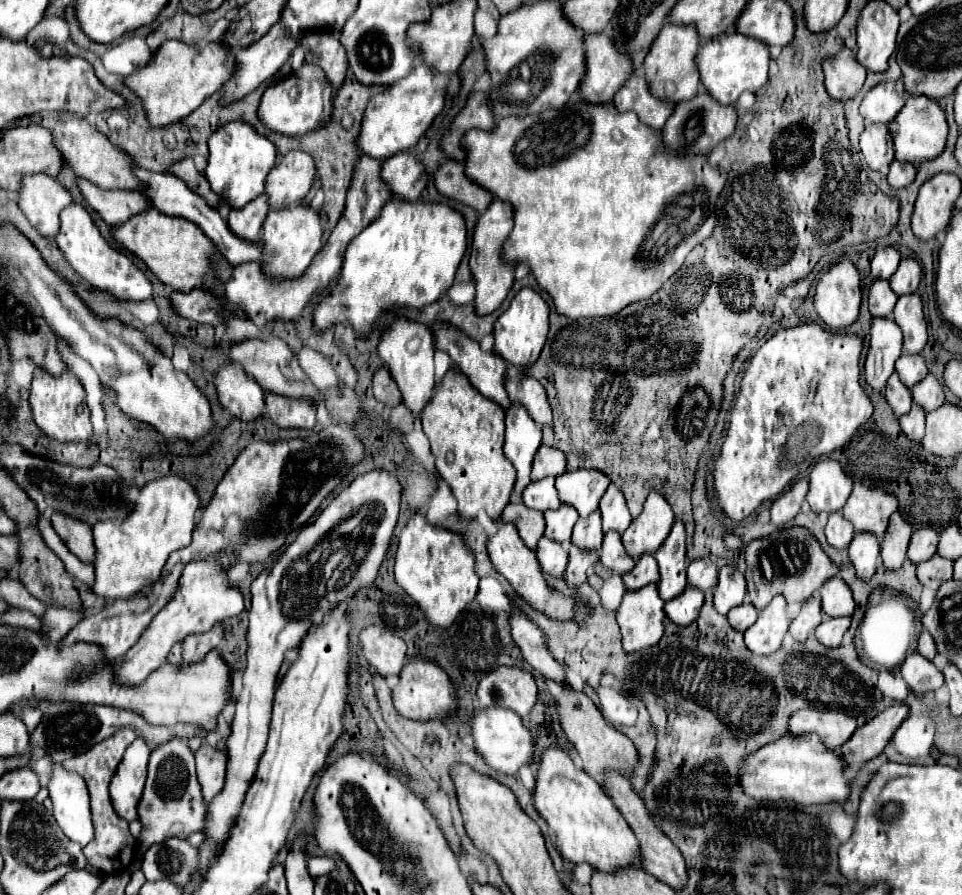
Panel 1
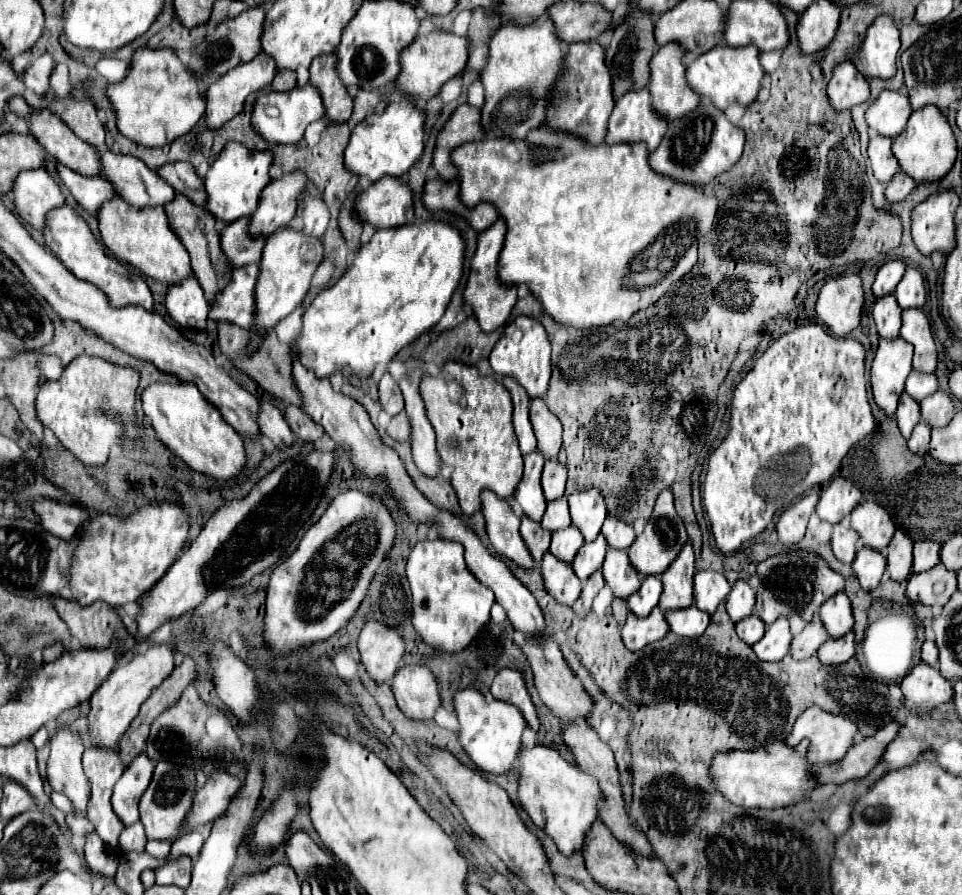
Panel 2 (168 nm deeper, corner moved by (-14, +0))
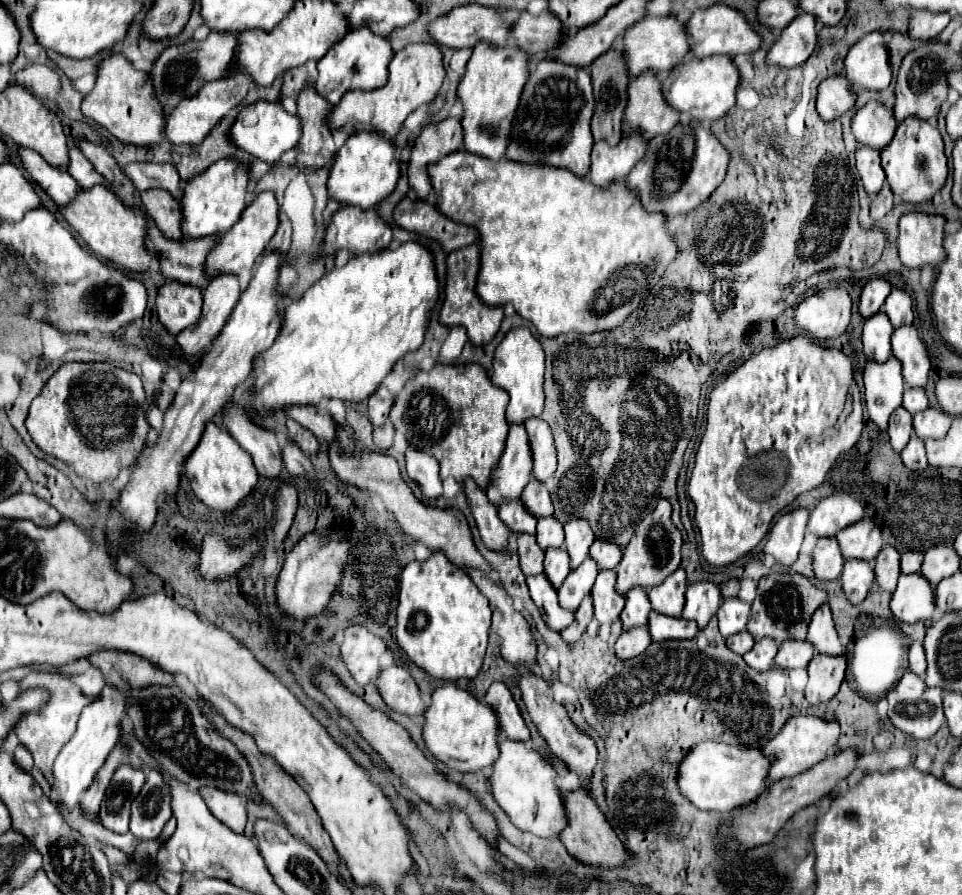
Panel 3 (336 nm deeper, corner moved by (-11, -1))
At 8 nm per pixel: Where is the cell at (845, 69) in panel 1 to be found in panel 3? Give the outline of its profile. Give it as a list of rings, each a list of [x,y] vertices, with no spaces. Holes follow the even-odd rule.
[[[844,74],[830,76],[818,86],[816,110],[818,110],[820,118],[826,122],[840,118],[844,112],[848,112],[854,106],[854,102],[856,102],[856,98],[854,98],[852,86]]]

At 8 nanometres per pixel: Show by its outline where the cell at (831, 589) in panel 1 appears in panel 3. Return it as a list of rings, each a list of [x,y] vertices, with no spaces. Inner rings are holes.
[[[822,604],[814,616],[812,616],[812,622],[808,626],[808,642],[814,644],[814,648],[818,652],[824,652],[824,654],[842,654],[844,652],[844,646],[840,644],[838,640],[838,632],[834,628],[834,620],[832,620],[832,610],[828,604]]]

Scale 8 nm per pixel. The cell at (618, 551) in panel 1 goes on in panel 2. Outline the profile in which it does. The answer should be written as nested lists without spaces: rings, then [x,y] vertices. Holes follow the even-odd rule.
[[[609,549],[603,561],[603,579],[613,591],[613,597],[627,599],[641,587],[641,575],[631,567],[627,551]]]

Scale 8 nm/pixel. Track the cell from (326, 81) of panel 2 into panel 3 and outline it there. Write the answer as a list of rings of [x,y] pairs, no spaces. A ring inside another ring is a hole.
[[[306,84],[298,96],[298,116],[302,116],[304,132],[300,138],[300,156],[296,158],[298,166],[324,166],[330,164],[336,144],[334,144],[334,130],[330,128],[330,112],[332,104],[318,94],[312,84]]]

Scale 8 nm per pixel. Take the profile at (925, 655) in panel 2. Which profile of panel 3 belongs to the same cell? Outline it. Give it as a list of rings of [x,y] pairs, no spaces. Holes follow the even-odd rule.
[[[912,642],[910,652],[908,652],[908,660],[910,660],[910,670],[916,672],[918,676],[924,676],[924,672],[926,672],[926,654],[924,654],[922,642]]]

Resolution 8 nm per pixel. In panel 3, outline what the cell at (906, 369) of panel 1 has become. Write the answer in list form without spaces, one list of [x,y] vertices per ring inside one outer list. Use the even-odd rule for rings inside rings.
[[[906,388],[906,390],[904,390],[904,402],[902,402],[902,406],[904,406],[910,414],[916,414],[916,412],[928,408],[926,390],[924,390],[924,388]]]

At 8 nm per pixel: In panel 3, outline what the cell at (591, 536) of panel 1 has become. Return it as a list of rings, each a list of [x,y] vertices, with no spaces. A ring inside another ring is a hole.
[[[590,556],[568,574],[568,578],[564,580],[562,588],[558,588],[558,596],[560,596],[560,604],[564,604],[566,608],[576,610],[582,602],[582,598],[586,594],[590,594],[592,584],[596,580],[598,574],[598,564],[596,560],[592,560]]]

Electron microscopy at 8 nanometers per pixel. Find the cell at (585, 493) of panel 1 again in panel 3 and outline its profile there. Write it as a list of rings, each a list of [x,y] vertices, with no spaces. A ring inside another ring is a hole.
[[[570,518],[564,524],[566,532],[566,550],[570,554],[570,568],[576,568],[580,562],[588,558],[588,548],[594,542],[594,532],[586,518]]]

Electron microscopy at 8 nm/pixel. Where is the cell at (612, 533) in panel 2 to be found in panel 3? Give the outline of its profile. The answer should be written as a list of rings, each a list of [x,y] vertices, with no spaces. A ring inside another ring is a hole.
[[[594,540],[592,548],[590,548],[590,556],[598,562],[600,570],[614,570],[618,566],[618,562],[622,560],[622,548],[614,542],[606,542],[606,540]]]

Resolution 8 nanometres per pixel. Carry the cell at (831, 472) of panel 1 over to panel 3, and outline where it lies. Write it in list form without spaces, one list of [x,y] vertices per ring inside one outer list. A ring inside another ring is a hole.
[[[836,492],[818,502],[808,520],[808,530],[818,536],[834,536],[840,528],[864,518],[862,504],[850,494]]]

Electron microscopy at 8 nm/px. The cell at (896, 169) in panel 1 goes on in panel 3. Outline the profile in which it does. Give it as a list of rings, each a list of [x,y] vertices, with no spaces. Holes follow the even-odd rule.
[[[884,184],[882,190],[874,196],[874,200],[870,204],[870,216],[874,220],[880,220],[882,216],[886,216],[892,210],[892,206],[894,206],[894,194],[892,194],[890,186]]]

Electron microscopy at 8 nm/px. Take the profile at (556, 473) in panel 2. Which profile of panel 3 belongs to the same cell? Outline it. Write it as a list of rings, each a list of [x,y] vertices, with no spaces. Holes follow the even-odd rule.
[[[530,480],[528,486],[524,488],[522,492],[522,500],[526,504],[526,508],[536,516],[550,516],[554,514],[554,506],[552,506],[552,498],[550,498],[550,492],[546,488],[544,482],[540,480]]]

